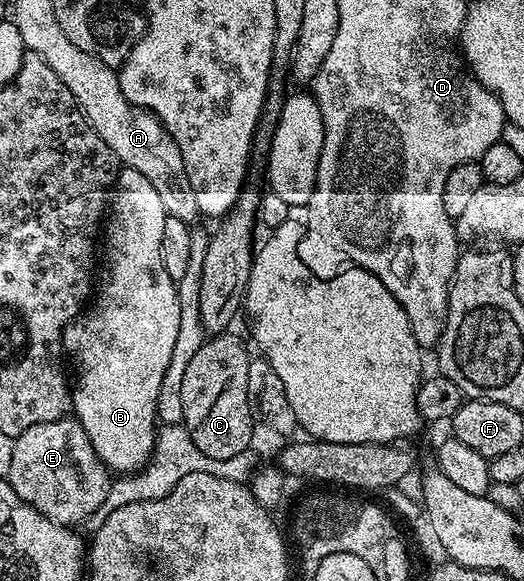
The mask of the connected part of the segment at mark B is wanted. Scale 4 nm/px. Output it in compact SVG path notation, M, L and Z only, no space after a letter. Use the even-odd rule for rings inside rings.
M124 166L123 169L117 173L114 193L110 198L110 213L107 215L106 225L102 230L102 258L103 261L104 258L108 261L108 271L104 274L104 283L102 283L101 286L99 283L98 293L94 298L96 310L90 311L91 309L89 309L87 312L81 313L64 330L65 355L71 356L71 354L76 354L76 362L80 365L80 375L74 378L72 410L74 411L75 417L80 419L86 436L90 436L92 447L96 455L102 459L109 471L115 472L120 476L127 475L129 472L139 472L143 470L144 466L152 459L152 450L155 448L158 431L156 401L158 400L162 378L166 374L166 368L169 367L170 358L173 355L174 342L178 335L179 296L177 294L177 283L172 281L169 273L166 272L165 265L162 264L162 232L166 225L167 218L168 214L164 210L162 196L158 196L158 192L154 189L154 184L150 184L150 180L146 180L146 176L142 176L142 172L134 172L134 168Z

